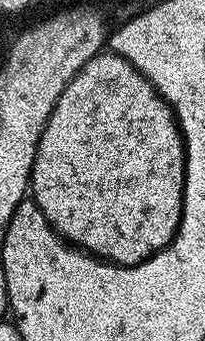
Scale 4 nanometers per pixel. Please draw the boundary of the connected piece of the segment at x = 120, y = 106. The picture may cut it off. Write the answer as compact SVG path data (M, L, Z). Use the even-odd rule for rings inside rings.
M100 52L83 65L81 72L77 72L77 76L59 97L59 103L53 108L47 126L39 137L39 151L35 157L35 168L31 171L29 190L34 202L39 205L41 212L49 220L49 224L63 239L82 248L86 253L108 262L114 262L117 266L137 266L164 250L175 239L175 233L179 230L179 222L183 218L183 180L186 177L187 152L183 132L179 129L175 111L171 109L171 105L155 91L152 82L133 63L127 62L117 53ZM99 214L107 214L107 218L111 222L99 222Z

